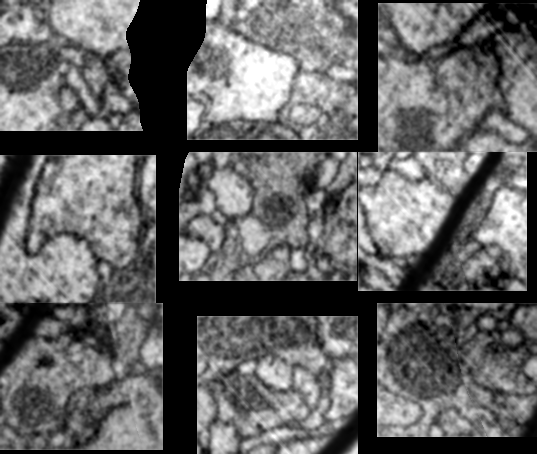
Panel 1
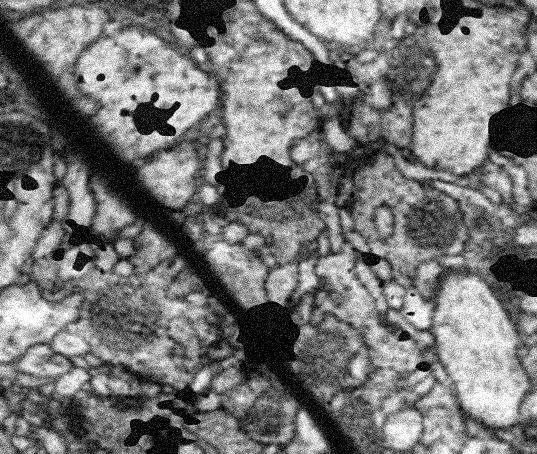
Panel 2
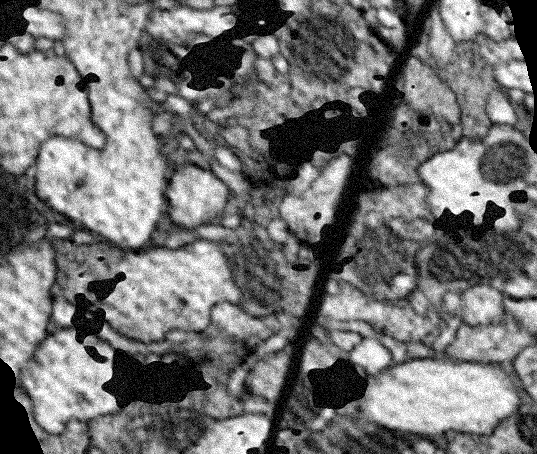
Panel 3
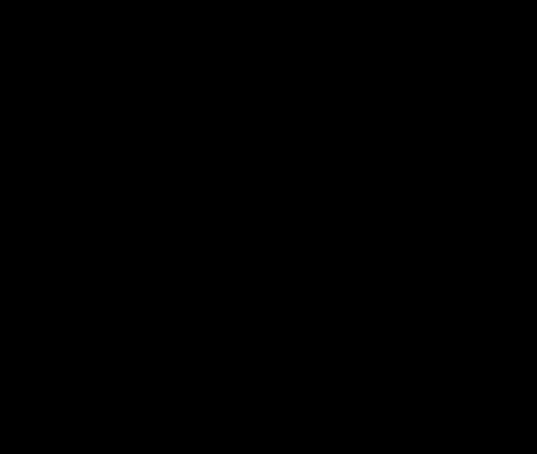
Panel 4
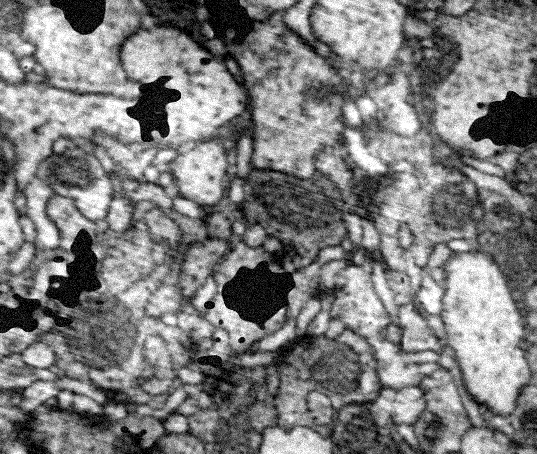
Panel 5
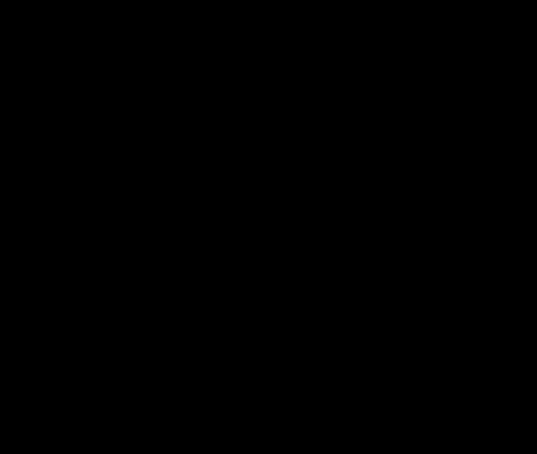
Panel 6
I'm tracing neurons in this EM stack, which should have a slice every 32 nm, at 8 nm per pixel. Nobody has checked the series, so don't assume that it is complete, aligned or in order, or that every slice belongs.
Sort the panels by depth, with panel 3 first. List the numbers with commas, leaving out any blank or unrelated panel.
3, 2, 5, 1

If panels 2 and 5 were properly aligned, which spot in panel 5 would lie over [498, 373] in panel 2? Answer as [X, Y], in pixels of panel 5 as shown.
[502, 363]

